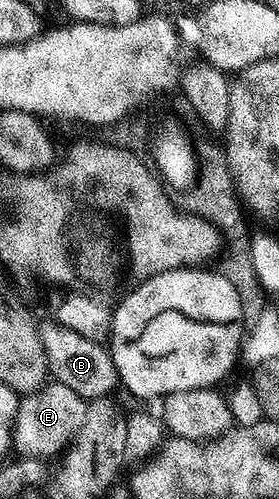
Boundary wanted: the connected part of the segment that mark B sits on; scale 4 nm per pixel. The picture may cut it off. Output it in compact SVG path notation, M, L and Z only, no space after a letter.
M55 320L41 321L38 329L40 343L48 357L48 368L55 381L66 384L66 388L74 388L74 392L78 392L78 396L85 400L107 399L108 393L117 389L118 379L111 353L105 347L103 350L96 338L74 332Z

